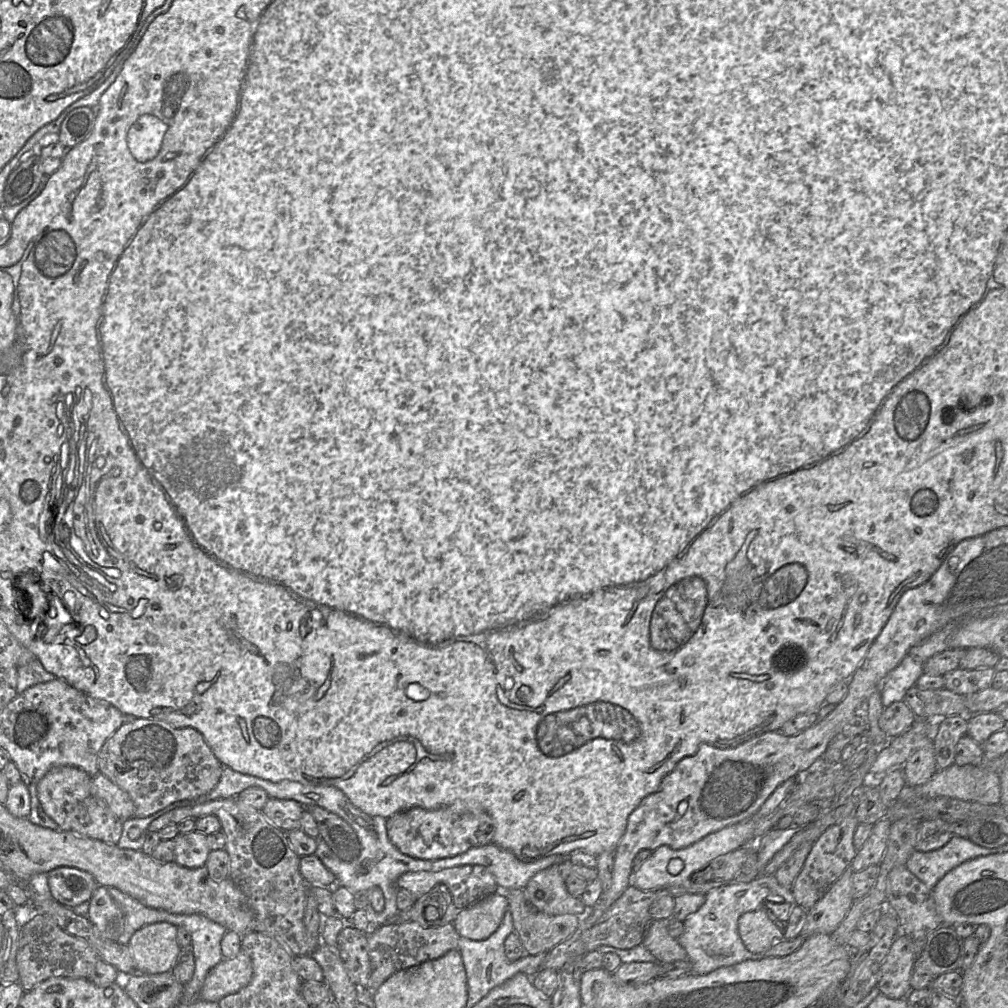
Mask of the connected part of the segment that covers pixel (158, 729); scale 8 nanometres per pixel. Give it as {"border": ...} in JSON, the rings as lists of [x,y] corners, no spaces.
{"border":[[[138,718],[135,721],[123,723],[103,744],[98,753],[97,762],[98,762],[99,772],[104,776],[106,776],[110,781],[112,781],[119,788],[124,790],[130,796],[135,806],[135,812],[134,812],[135,818],[145,818],[151,816],[152,814],[158,812],[159,810],[164,809],[165,807],[174,802],[182,801],[185,799],[192,799],[194,797],[199,797],[203,794],[207,794],[218,783],[222,772],[221,762],[215,756],[210,746],[204,740],[204,737],[199,731],[191,727],[176,728],[171,726],[169,723],[165,721],[161,721],[158,719],[146,719],[146,718],[143,719]]]}

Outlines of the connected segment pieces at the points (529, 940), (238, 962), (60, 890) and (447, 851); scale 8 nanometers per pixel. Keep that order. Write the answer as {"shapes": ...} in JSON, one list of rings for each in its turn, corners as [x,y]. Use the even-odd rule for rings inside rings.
{"shapes":[[[[523,890],[502,892],[508,900],[508,911],[512,914],[513,932],[518,934],[528,955],[548,952],[573,935],[581,925],[581,917],[573,914],[532,913]]],[[[240,951],[233,959],[223,959],[207,974],[200,990],[200,998],[219,1002],[225,996],[234,994],[251,981],[252,961],[249,955]]],[[[73,867],[54,868],[47,879],[52,899],[69,909],[90,901],[98,887],[91,874]]],[[[479,806],[412,807],[393,814],[386,821],[388,837],[400,852],[426,860],[453,857],[471,848],[488,845],[495,834],[491,816]]]]}

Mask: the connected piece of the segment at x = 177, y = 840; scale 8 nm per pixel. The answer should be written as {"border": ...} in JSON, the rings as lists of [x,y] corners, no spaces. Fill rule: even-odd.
{"border":[[[197,830],[179,833],[174,839],[175,862],[183,867],[198,868],[205,865],[210,848],[207,835]]]}

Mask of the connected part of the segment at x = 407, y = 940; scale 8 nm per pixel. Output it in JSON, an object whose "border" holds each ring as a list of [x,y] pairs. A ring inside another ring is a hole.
{"border":[[[390,922],[373,932],[367,932],[367,952],[371,965],[367,989],[375,992],[396,972],[438,959],[450,950],[457,950],[459,939],[460,935],[453,923],[424,929],[417,923]]]}

